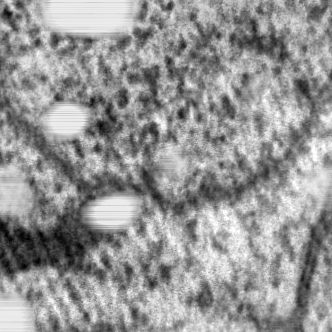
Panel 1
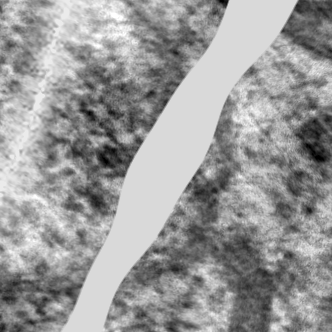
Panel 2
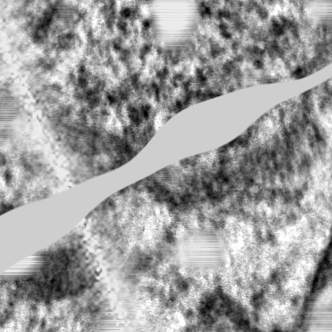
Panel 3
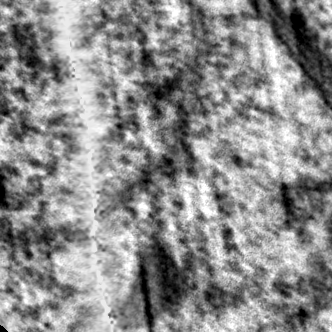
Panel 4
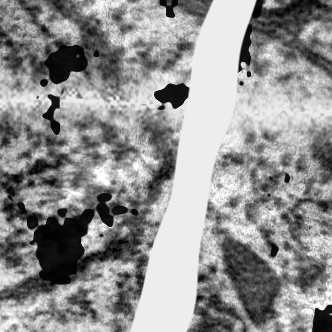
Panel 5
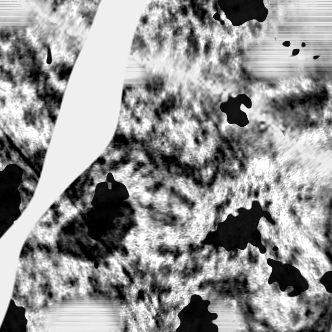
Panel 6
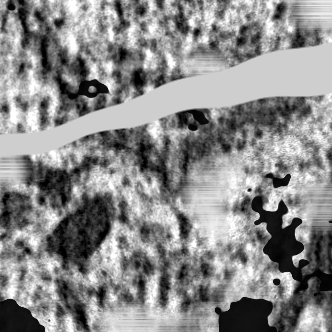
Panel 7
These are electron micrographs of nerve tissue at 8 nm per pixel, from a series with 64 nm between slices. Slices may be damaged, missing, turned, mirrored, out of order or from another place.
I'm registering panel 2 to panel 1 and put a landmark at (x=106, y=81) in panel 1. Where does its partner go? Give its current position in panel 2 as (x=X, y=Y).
(x=51, y=189)

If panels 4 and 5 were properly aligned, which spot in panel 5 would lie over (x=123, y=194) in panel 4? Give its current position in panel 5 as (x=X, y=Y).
(x=145, y=214)

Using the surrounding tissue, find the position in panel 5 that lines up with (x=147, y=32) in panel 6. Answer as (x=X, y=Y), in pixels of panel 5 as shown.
(x=15, y=172)

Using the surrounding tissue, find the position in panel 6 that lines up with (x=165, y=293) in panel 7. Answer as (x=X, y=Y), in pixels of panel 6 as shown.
(x=187, y=273)

